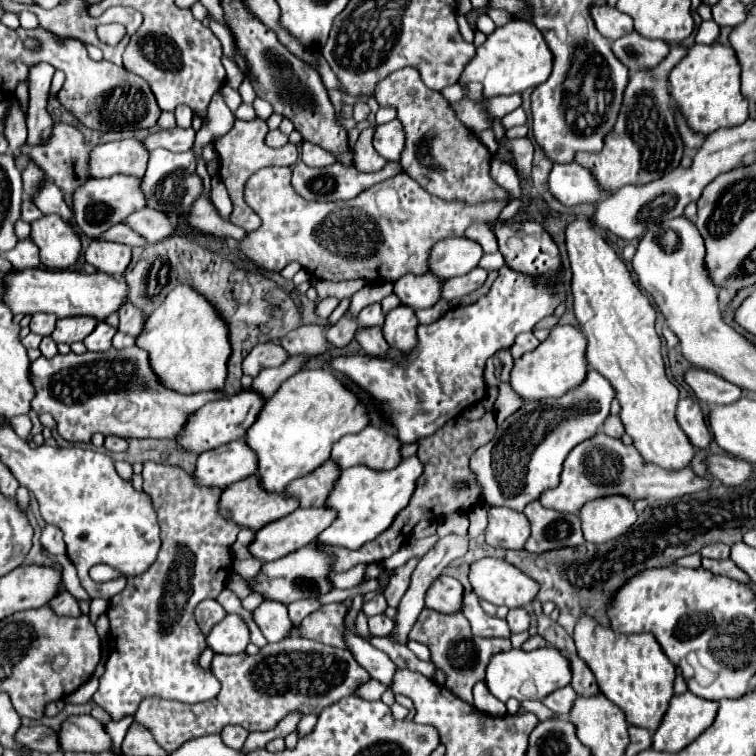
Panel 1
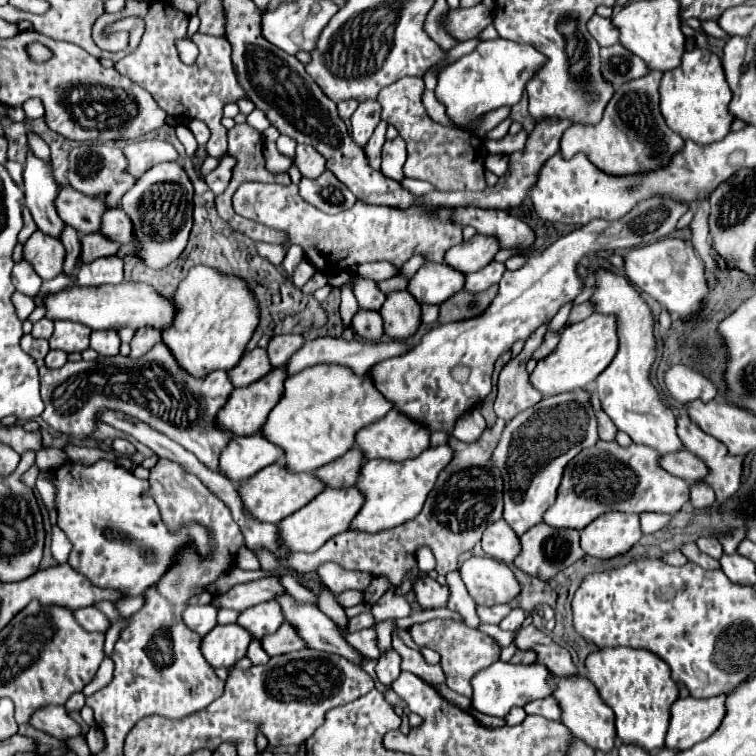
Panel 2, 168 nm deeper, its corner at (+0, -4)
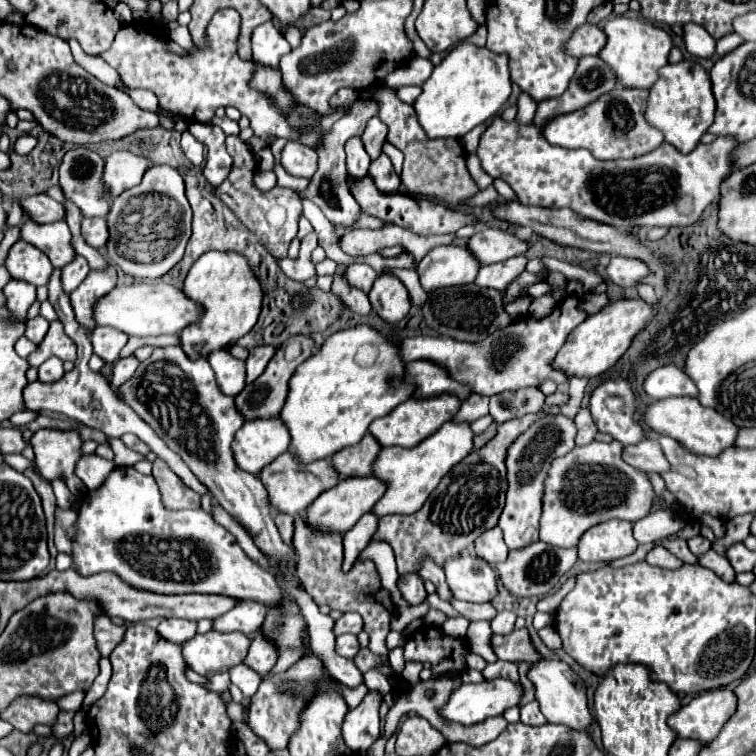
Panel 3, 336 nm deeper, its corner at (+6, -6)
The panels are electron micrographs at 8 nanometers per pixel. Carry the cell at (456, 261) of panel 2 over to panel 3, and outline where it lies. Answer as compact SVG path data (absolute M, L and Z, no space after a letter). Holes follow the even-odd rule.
M482 229L474 233L468 241L470 251L476 255L476 259L482 265L504 261L516 255L524 255L528 251L528 243L518 239L512 233L500 231L500 229Z

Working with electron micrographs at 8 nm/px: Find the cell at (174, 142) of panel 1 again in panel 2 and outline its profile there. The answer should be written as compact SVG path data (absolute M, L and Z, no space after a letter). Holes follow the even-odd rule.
M146 139L146 141L136 141L132 145L126 145L124 155L128 157L128 171L136 177L140 177L146 169L150 169L156 163L180 159L174 145L160 139Z

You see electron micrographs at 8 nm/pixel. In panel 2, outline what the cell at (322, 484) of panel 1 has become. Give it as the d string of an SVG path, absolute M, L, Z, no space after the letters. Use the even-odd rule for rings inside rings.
M352 447L346 451L338 461L330 461L330 465L324 465L322 469L314 471L314 477L324 483L324 487L332 489L346 489L356 483L356 475L364 463L364 457L358 447Z

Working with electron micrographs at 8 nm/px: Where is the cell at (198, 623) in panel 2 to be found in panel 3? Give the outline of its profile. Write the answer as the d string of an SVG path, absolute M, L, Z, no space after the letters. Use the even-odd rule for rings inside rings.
M164 619L164 621L160 621L156 631L158 631L158 635L162 635L162 639L168 639L168 641L180 645L196 635L196 623L186 621L186 619Z

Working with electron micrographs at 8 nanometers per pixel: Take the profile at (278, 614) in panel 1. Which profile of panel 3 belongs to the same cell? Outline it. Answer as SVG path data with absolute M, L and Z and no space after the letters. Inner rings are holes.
M254 599L238 601L232 611L226 611L224 615L216 617L212 621L212 629L230 633L230 631L244 631L246 635L254 635L260 631L260 625L264 621L266 607L262 603L256 603Z

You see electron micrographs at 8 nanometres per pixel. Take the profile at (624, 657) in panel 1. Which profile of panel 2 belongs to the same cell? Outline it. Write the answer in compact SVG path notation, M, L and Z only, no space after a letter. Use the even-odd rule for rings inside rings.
M614 647L596 649L586 657L586 677L596 685L602 701L616 715L616 733L622 743L636 743L650 755L664 747L670 707L678 699L678 685L670 677L670 667L646 649Z

